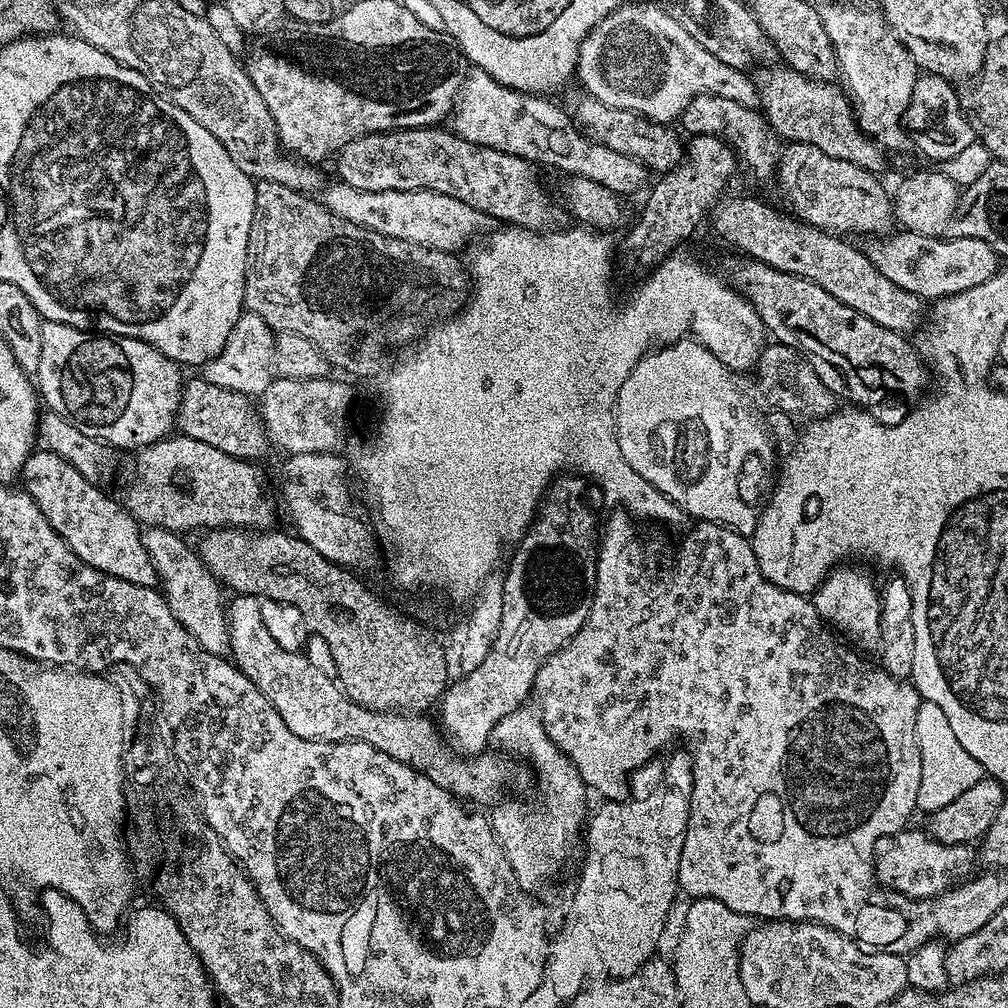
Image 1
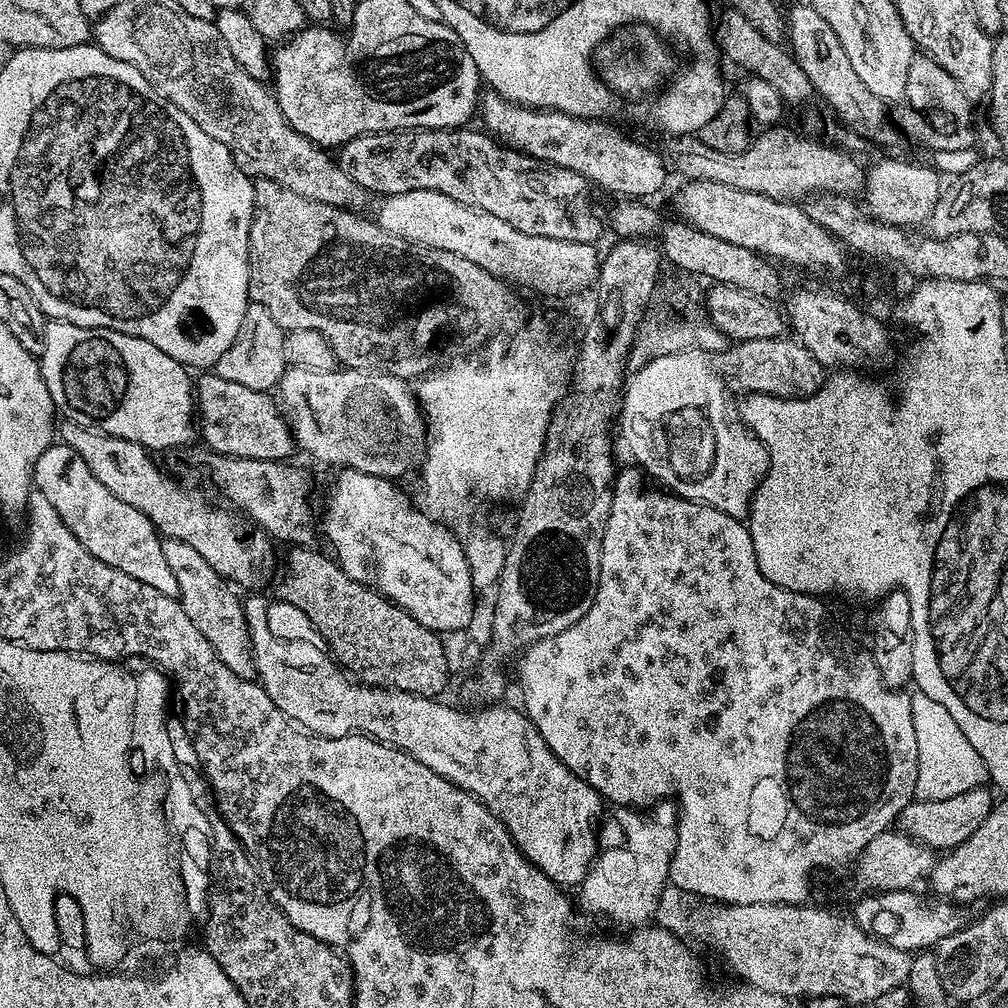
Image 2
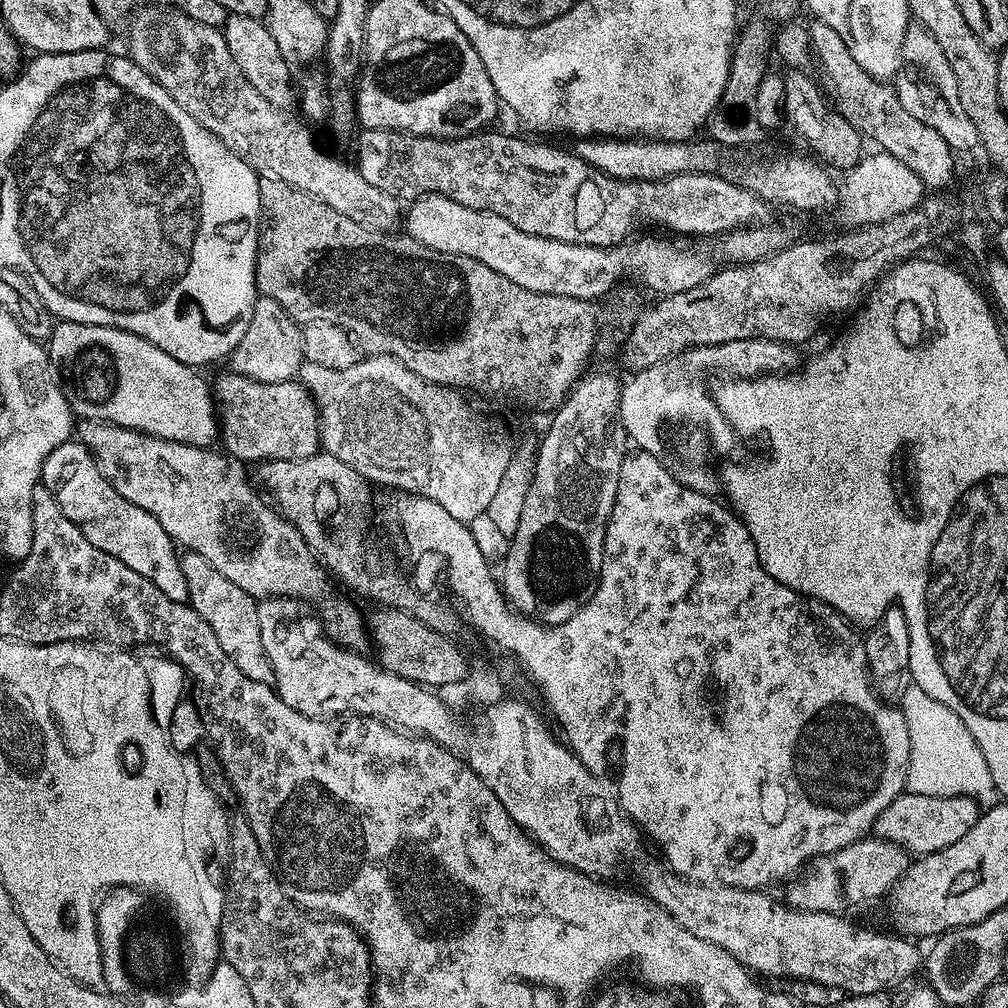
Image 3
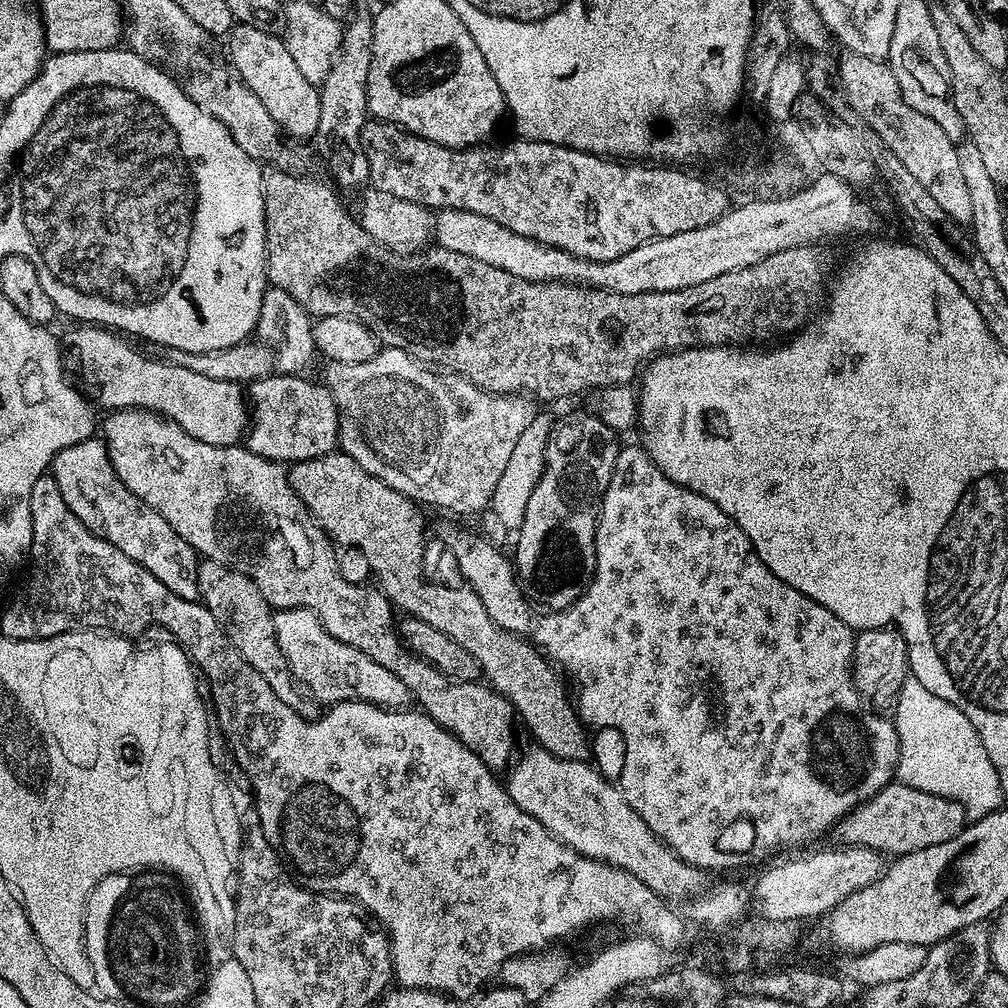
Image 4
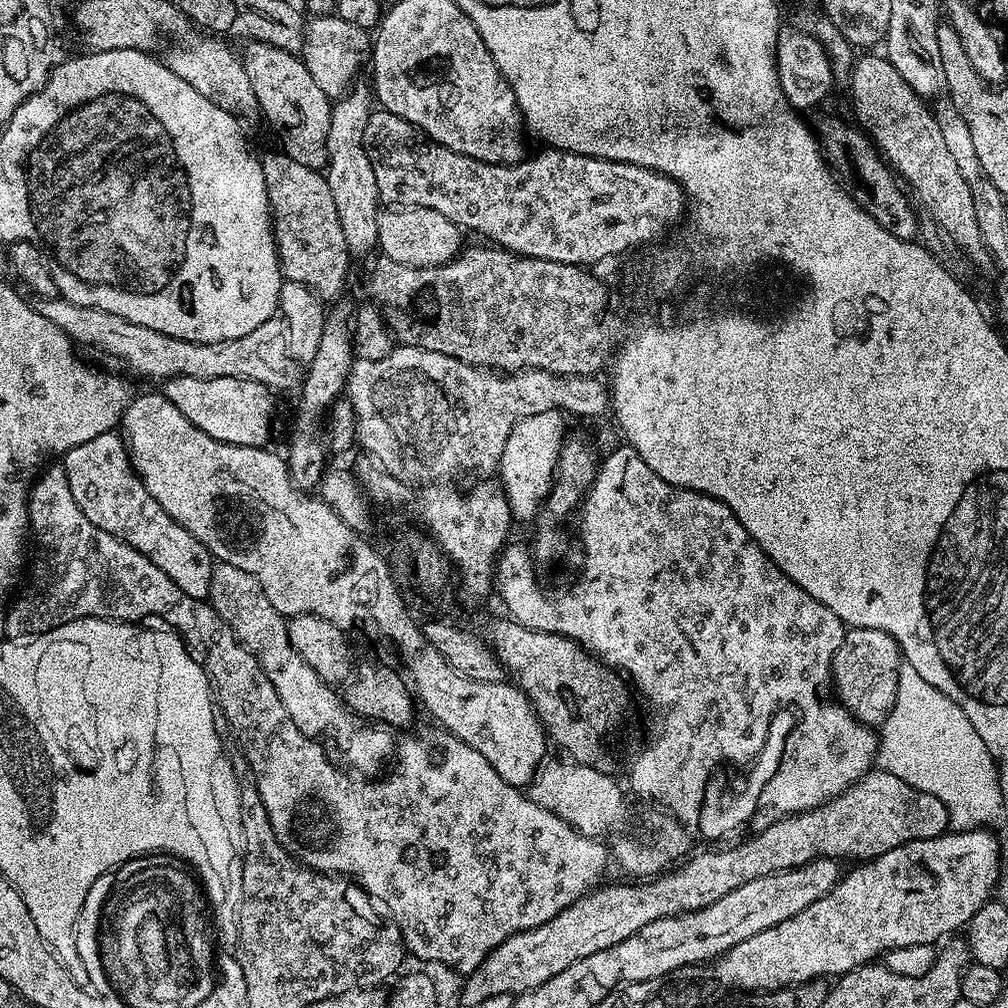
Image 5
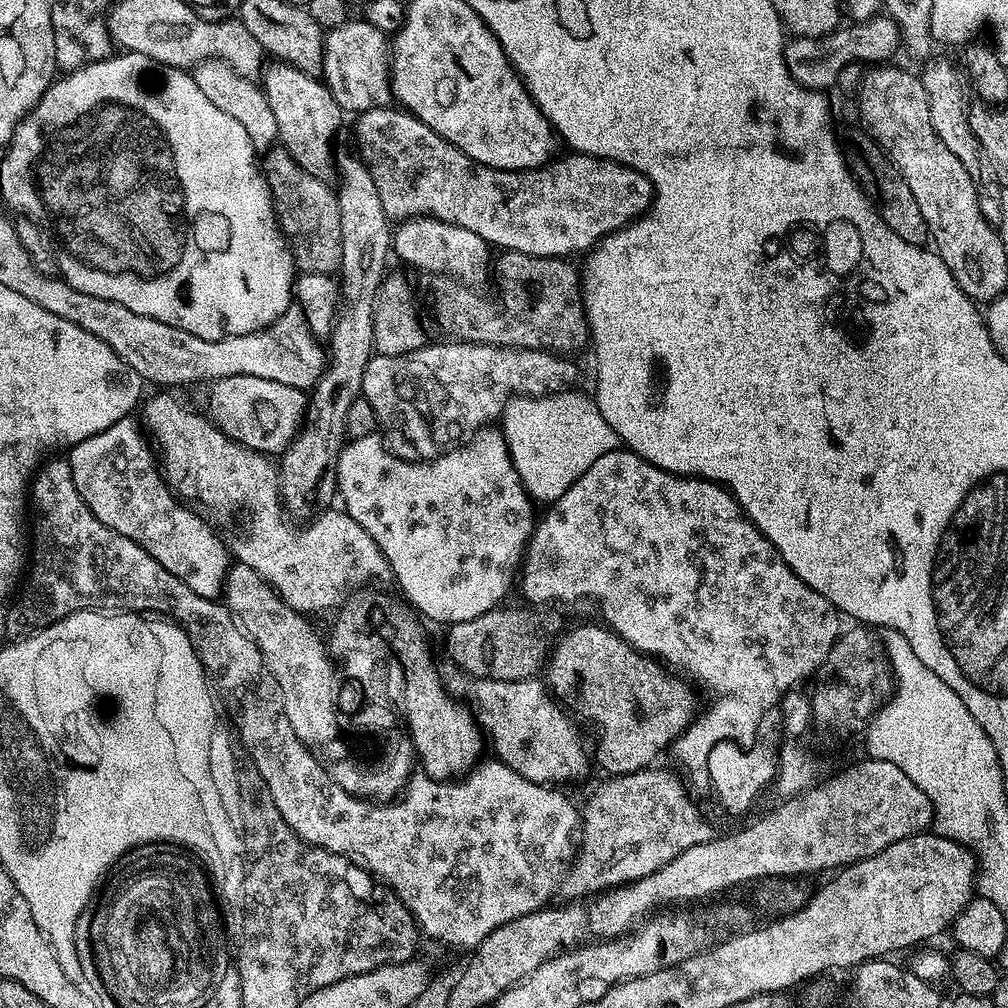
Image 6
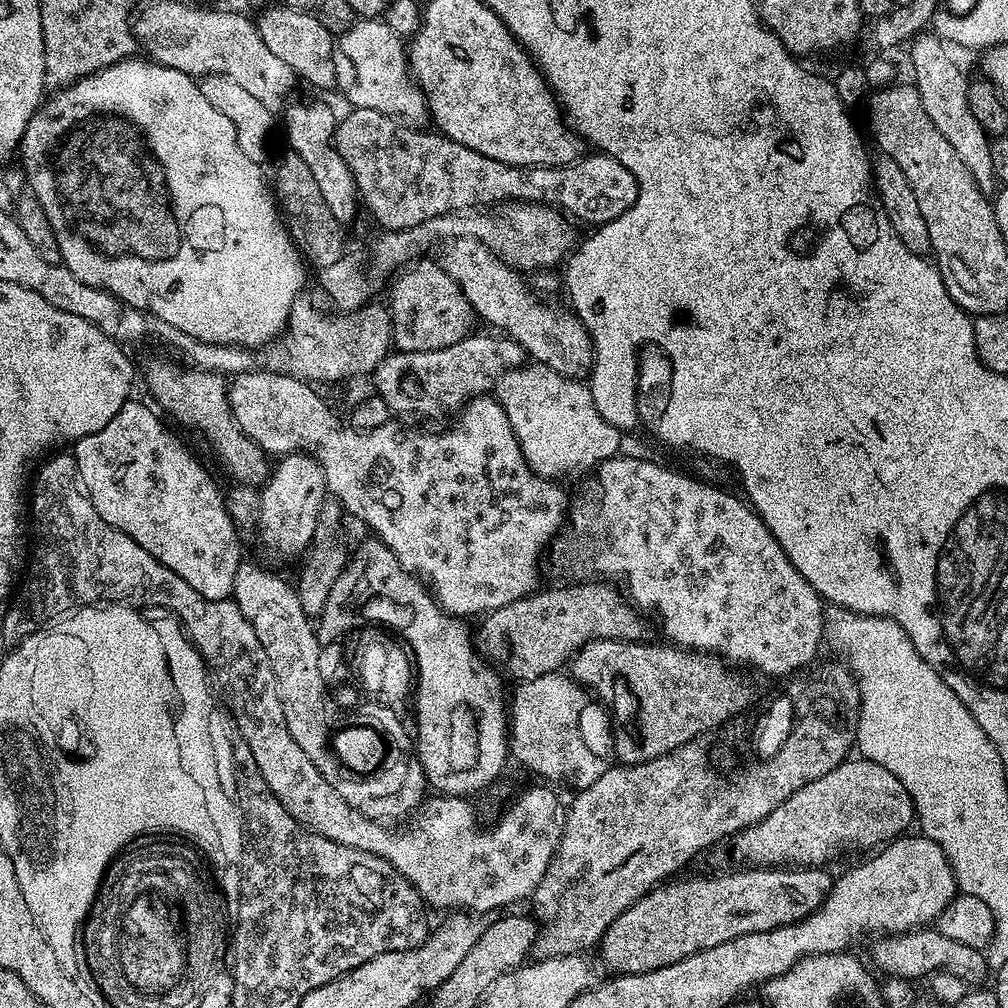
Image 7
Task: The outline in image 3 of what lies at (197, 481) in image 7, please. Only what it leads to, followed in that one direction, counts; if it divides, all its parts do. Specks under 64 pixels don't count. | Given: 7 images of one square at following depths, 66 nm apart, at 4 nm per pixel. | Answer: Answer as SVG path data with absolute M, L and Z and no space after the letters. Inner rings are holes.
M79 439L68 440L53 450L42 466L40 478L43 488L50 490L58 506L62 506L62 514L66 514L70 522L77 524L84 537L94 542L98 550L106 550L106 554L114 554L118 562L126 562L130 570L142 574L142 578L150 578L150 582L154 582L154 586L158 586L158 590L162 590L166 598L174 598L174 602L187 601L188 583L176 541L170 538L170 534L166 534L166 530L162 530L162 522L158 522L154 514L142 510L142 506L134 506L134 502L126 502L126 498L122 498L122 494L118 494L118 490L110 486L108 479L101 474L98 462L92 456L92 451L86 445L81 444Z

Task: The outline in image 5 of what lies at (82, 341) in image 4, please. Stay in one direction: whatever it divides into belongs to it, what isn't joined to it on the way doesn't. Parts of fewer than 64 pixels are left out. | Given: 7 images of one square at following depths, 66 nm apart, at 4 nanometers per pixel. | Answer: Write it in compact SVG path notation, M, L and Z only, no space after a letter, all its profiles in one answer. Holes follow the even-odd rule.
M174 376L163 381L164 397L198 430L210 434L210 438L218 438L218 442L230 442L238 446L254 446L263 448L272 436L272 415L276 412L276 400L273 389L262 382L254 382L246 378L186 378Z

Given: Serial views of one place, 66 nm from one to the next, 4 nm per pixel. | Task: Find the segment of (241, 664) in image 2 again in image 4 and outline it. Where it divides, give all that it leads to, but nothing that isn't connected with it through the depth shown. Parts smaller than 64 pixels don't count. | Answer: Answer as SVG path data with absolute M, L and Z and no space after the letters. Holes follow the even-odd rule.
M201 559L198 564L198 586L200 600L208 607L210 614L214 614L245 664L254 666L254 670L258 670L258 674L262 674L262 678L270 682L278 698L293 706L299 705L299 694L292 692L292 668L282 654L274 634L273 609L269 608L266 598L262 598L258 586L254 586L254 582L246 574L238 574L238 570L230 570L218 562L206 559Z

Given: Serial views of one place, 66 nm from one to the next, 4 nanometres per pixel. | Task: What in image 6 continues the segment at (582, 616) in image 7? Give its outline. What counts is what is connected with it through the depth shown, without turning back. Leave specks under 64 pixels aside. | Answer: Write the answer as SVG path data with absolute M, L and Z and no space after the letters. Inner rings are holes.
M495 608L470 622L447 625L448 652L462 671L472 678L531 680L545 667L550 652L548 628L532 612Z

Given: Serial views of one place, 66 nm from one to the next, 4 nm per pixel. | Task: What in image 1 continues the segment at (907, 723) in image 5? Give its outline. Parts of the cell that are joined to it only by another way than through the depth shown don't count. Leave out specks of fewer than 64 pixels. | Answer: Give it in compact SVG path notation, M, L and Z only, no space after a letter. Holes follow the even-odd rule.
M921 700L918 706L918 750L922 754L922 782L918 786L917 809L924 814L942 810L942 806L950 806L958 794L970 790L974 782L985 779L984 767L958 742L954 730L950 730L950 721L946 714L934 702Z

